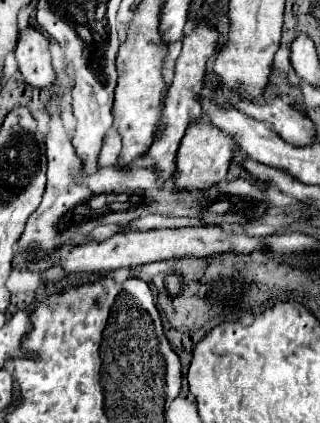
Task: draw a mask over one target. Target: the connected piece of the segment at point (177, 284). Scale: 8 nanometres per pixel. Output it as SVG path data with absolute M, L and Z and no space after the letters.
M167 273L165 275L165 289L167 289L167 295L173 299L179 291L183 291L183 285L185 285L185 279L183 275L179 273Z

